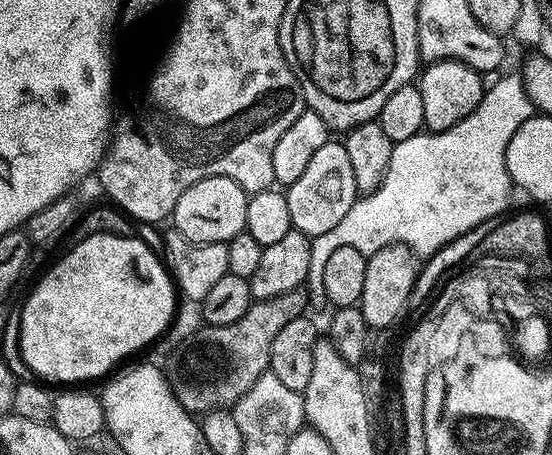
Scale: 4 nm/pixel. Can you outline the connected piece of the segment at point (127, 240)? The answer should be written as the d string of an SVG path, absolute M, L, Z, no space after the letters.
M100 233L72 247L74 249L67 250L42 275L41 282L30 291L21 309L21 357L31 372L38 373L33 375L46 377L41 378L46 382L89 383L85 381L103 376L112 365L120 366L124 357L152 346L169 328L179 304L168 268L154 250L145 246L140 236Z

